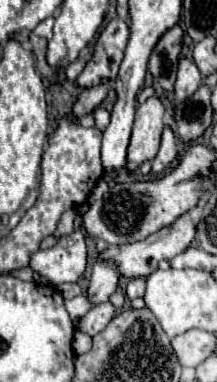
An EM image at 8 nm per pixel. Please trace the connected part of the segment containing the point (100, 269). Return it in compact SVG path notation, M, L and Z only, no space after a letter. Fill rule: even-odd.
M108 259L96 261L94 271L92 271L92 279L90 279L90 287L86 291L90 301L96 305L108 301L108 297L118 287L118 277L120 277L120 273L118 273L114 261L108 261Z

